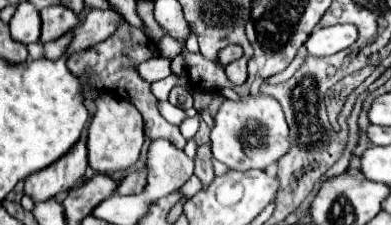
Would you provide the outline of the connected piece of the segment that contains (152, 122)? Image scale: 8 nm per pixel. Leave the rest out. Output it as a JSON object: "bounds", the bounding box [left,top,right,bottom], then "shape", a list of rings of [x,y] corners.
{"bounds":[67,23,187,149],"shape":[[[129,23],[127,25],[121,25],[121,29],[117,29],[117,33],[113,33],[109,39],[89,47],[89,49],[83,49],[79,51],[79,55],[71,55],[67,59],[67,67],[69,71],[73,71],[73,75],[81,75],[81,73],[87,73],[87,71],[93,71],[95,75],[95,83],[93,87],[97,89],[103,89],[103,87],[115,87],[117,93],[127,93],[127,99],[139,109],[139,113],[143,115],[143,123],[145,123],[145,135],[151,139],[151,141],[157,141],[157,139],[167,139],[171,141],[177,149],[183,149],[187,139],[181,135],[179,127],[167,123],[159,111],[157,111],[157,99],[155,95],[151,93],[149,89],[149,83],[143,81],[135,67],[147,59],[151,59],[157,51],[155,51],[155,43],[151,41],[147,36],[137,31],[135,27],[131,27]]]}

